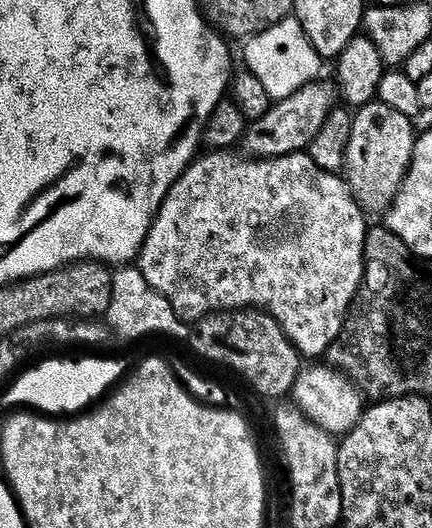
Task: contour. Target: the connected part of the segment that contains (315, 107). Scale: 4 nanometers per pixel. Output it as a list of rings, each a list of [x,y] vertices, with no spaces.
[[[321,83],[308,84],[291,98],[276,101],[263,119],[250,123],[245,129],[243,141],[243,148],[249,151],[246,153],[259,160],[274,160],[280,156],[305,152],[339,104],[338,89],[332,83],[331,85]]]

